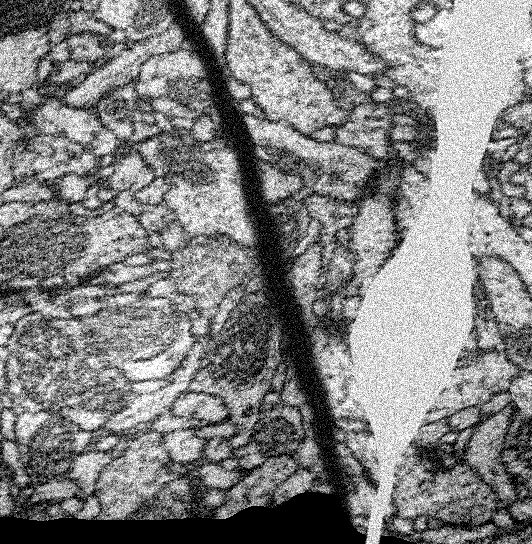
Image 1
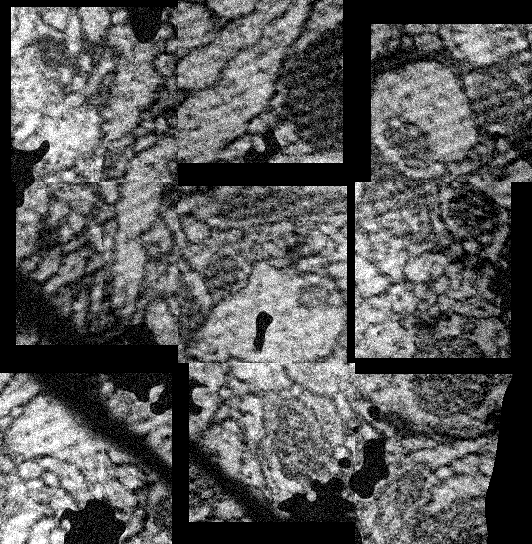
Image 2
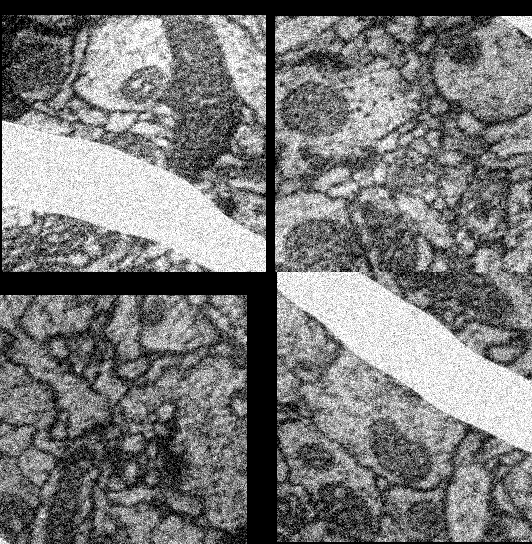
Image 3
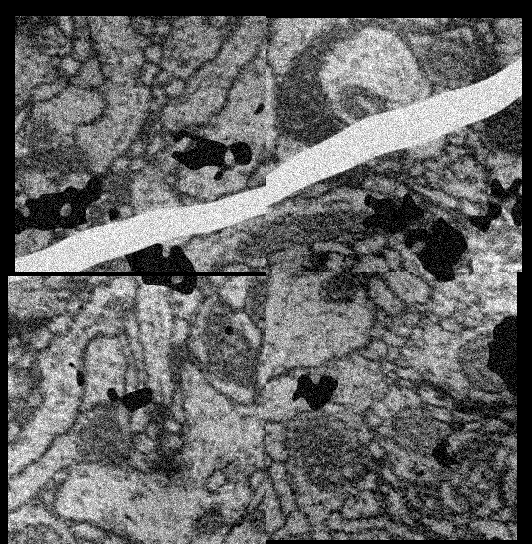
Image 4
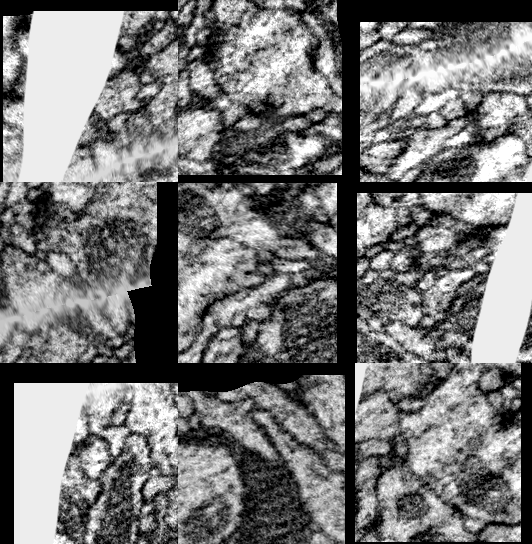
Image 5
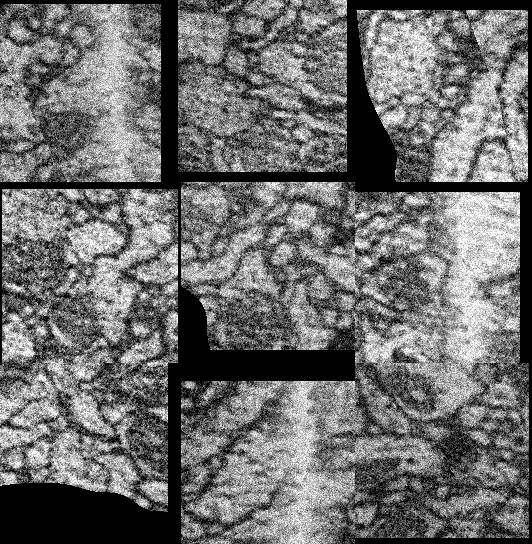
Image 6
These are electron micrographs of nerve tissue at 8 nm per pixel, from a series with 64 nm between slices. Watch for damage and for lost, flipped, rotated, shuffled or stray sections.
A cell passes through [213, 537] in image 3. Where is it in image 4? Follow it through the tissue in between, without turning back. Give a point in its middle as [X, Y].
[59, 325]

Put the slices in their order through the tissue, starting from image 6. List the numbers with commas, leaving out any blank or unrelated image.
6, 1, 4, 2, 5, 3

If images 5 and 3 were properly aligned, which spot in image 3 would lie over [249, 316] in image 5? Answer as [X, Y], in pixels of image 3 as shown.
[500, 461]

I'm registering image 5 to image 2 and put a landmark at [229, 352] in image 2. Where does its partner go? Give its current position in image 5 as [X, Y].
[383, 385]

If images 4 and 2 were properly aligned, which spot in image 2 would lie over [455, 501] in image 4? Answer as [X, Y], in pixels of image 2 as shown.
[377, 539]

